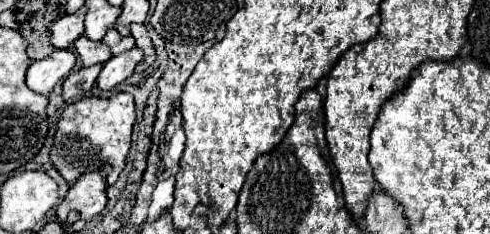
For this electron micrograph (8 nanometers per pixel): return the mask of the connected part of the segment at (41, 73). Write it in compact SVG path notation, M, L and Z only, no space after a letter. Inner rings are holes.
M54 50L40 62L32 62L26 72L26 84L30 90L48 96L58 80L64 80L76 64L72 50Z

